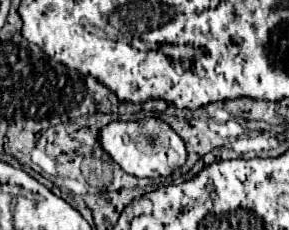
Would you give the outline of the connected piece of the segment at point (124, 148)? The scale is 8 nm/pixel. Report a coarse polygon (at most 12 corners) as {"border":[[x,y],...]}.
{"border":[[157,117],[113,121],[99,143],[125,173],[167,177],[187,159]]}

